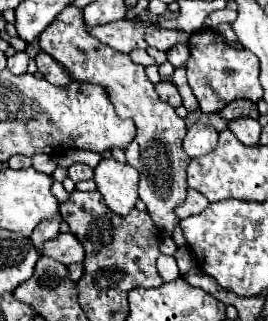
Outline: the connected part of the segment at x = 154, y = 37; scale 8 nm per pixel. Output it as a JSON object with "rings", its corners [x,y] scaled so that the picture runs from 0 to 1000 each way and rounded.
{"rings":[[[575,84],[575,97],[545,103],[545,134],[560,146],[582,146],[590,159],[634,159],[634,146],[679,134],[701,140],[709,109],[694,109],[687,97],[590,97],[590,84]]]}

